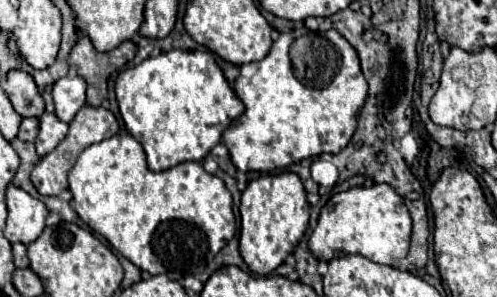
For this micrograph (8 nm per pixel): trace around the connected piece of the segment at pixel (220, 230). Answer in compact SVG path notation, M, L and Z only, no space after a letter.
M117 133L111 139L87 147L75 167L69 171L69 191L73 193L75 211L99 235L103 235L113 249L151 275L165 273L173 281L185 275L201 273L207 263L233 239L237 231L231 193L225 183L207 173L201 163L187 161L177 167L153 173L147 169L145 151L129 133Z

